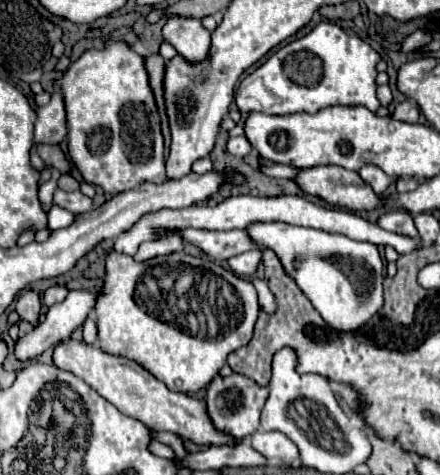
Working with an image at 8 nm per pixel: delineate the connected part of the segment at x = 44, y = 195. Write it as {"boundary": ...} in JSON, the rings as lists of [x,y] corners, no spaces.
{"boundary":[[[53,169],[51,179],[39,187],[38,195],[45,211],[49,211],[53,205],[53,194],[58,188],[58,179],[60,176],[60,171]]]}

